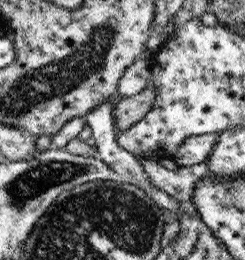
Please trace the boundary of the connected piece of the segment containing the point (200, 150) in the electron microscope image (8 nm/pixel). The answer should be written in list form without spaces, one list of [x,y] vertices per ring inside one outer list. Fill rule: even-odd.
[[[220,132],[190,136],[180,144],[180,148],[170,158],[177,162],[180,168],[205,162],[212,154],[218,134]]]

